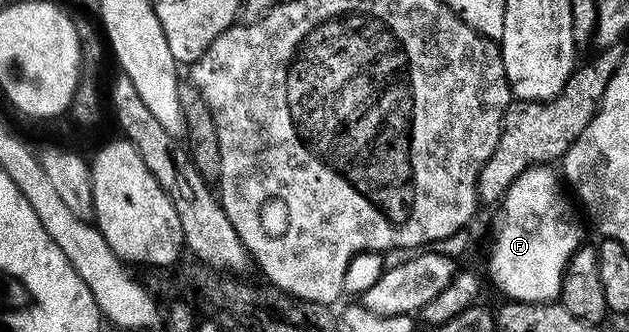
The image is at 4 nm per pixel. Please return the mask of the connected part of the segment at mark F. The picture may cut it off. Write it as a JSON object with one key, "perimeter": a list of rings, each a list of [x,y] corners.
{"perimeter":[[[535,165],[523,171],[523,175],[513,180],[496,210],[493,242],[489,245],[489,277],[506,293],[506,298],[515,301],[557,301],[561,296],[561,280],[567,263],[573,252],[583,244],[581,229],[576,225],[577,217],[573,214],[574,202],[569,202],[561,194],[562,182],[559,177],[557,182],[551,170],[549,165]]]}

